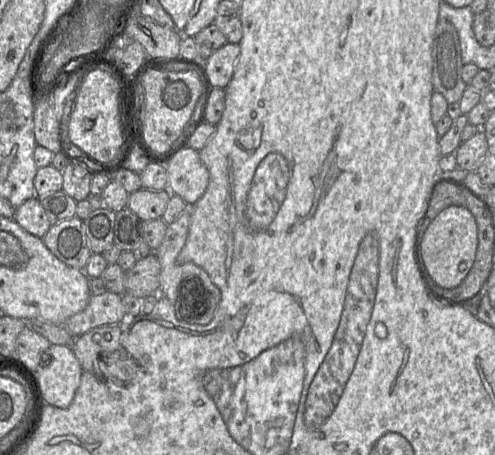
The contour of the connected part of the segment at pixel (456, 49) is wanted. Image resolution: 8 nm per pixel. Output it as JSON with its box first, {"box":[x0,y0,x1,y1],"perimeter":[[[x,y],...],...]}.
{"box":[432,19,467,104],"perimeter":[[[438,19],[432,46],[434,91],[440,92],[448,104],[460,103],[467,88],[462,79],[464,64],[455,26],[446,19]]]}

